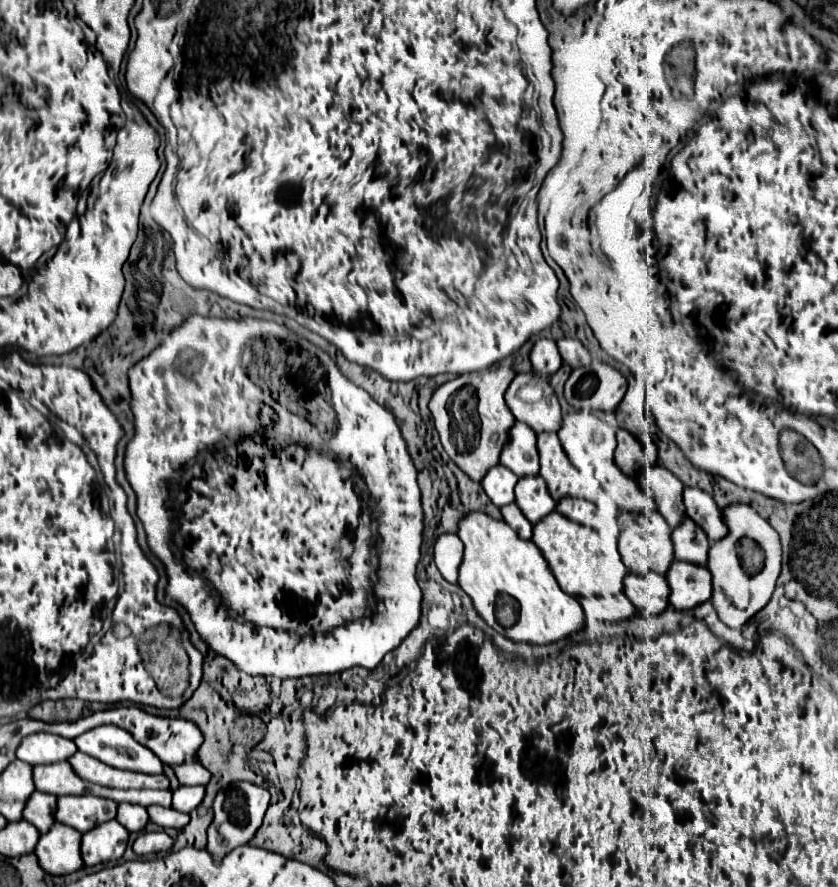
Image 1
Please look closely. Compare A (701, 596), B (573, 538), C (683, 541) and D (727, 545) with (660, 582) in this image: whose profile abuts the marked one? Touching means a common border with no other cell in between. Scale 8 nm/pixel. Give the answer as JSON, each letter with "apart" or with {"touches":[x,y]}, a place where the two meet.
{"A":{"touches":[668,588]},"B":{"touches":[622,581]},"C":"apart","D":"apart"}

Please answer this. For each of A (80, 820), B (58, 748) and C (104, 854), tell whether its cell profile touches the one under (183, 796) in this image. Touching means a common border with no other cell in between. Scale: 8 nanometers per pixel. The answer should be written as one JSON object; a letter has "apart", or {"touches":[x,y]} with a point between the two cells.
{"A":"apart","B":"apart","C":"apart"}

